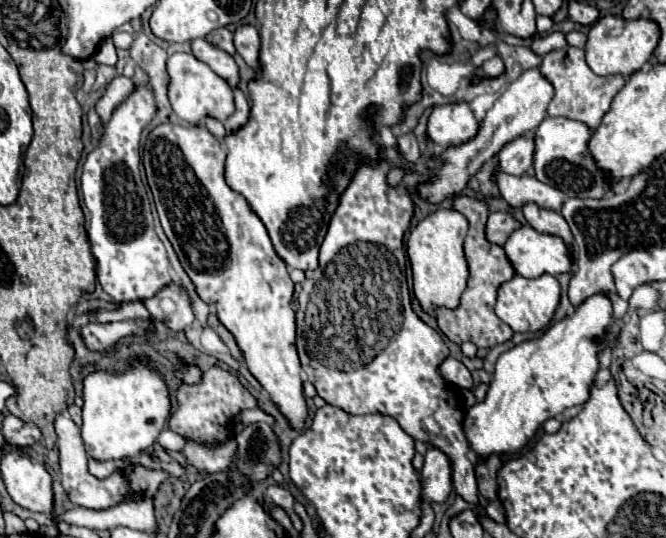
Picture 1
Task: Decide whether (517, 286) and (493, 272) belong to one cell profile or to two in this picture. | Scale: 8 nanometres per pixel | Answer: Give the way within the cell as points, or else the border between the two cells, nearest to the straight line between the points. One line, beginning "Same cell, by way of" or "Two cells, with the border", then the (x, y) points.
Two cells, with the border (514, 333), (514, 330), (495, 314), (495, 306), (498, 289), (506, 281), (511, 280), (516, 273)

